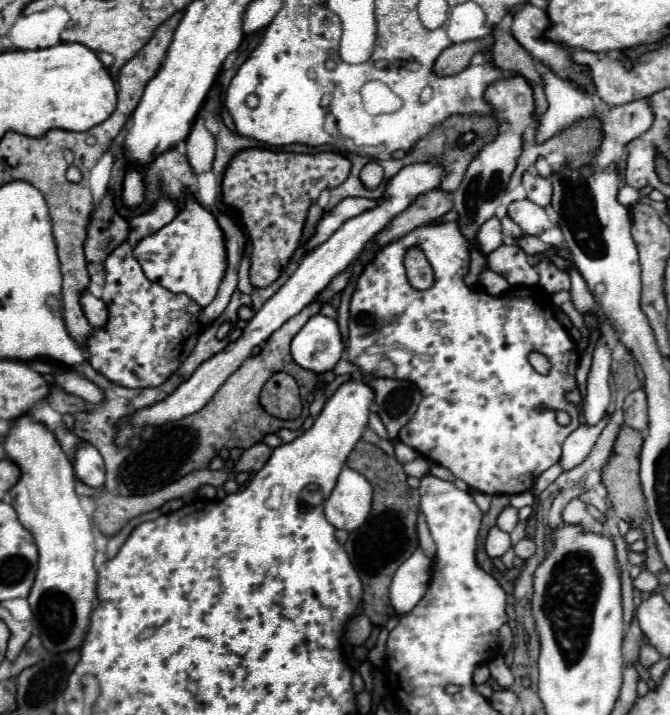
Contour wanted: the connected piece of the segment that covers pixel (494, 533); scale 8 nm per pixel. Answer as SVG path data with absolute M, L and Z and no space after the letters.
M492 528L488 532L488 538L486 538L486 552L490 558L498 558L498 556L504 556L504 552L512 546L510 544L510 536L506 532L502 532L500 528Z

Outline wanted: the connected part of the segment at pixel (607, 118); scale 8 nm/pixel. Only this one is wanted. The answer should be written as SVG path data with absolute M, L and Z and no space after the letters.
M634 100L622 106L608 106L600 114L602 134L612 136L620 144L628 144L652 126L652 110L648 100Z

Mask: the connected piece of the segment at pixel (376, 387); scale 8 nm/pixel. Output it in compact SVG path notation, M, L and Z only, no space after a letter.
M378 378L370 380L368 386L374 390L374 410L384 422L390 440L394 440L402 426L414 416L422 396L412 382Z

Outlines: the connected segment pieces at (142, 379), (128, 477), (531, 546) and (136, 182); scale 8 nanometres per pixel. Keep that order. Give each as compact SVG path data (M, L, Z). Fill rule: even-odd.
M162 196L150 212L132 218L128 240L106 258L106 284L102 288L104 302L90 290L84 294L84 298L80 298L84 316L88 318L90 326L96 328L86 346L86 352L90 354L88 362L96 372L124 388L164 384L180 368L180 362L188 358L192 346L196 346L198 336L202 334L202 324L198 322L202 308L186 294L172 294L160 284L150 282L132 254L140 238L164 228L168 222L172 222L172 218L176 218L176 214L176 204Z
M312 302L310 306L306 306L300 314L296 314L294 318L290 318L282 328L278 328L264 344L262 352L258 356L248 358L220 388L218 392L212 396L212 400L198 410L196 414L190 414L182 420L176 422L168 422L164 426L160 426L158 430L154 430L152 434L152 442L150 438L142 440L140 446L136 446L128 460L126 460L126 468L122 472L122 480L120 484L120 494L130 496L130 494L150 494L156 492L176 480L180 480L182 476L190 474L192 470L200 470L206 468L208 462L218 456L218 452L222 448L250 448L256 442L262 440L264 434L270 432L278 432L280 428L290 428L290 430L298 430L302 426L302 422L308 418L308 402L306 402L306 394L310 390L314 390L314 386L322 380L322 382L332 382L334 380L334 372L324 372L324 374L312 374L312 370L304 370L302 366L296 366L296 362L290 356L290 338L294 338L294 334L306 324L306 320L314 314L320 312L320 302ZM274 372L288 372L290 376L294 376L294 380L300 386L300 396L304 400L304 410L296 420L278 420L274 416L268 416L266 410L260 406L260 390L266 384L266 380L274 374Z
M524 538L524 540L520 540L520 542L514 546L514 552L516 552L516 556L520 556L522 560L526 560L526 558L530 558L530 556L536 552L536 544L534 544L534 540Z
M128 170L122 182L122 200L128 208L136 208L144 202L144 178L140 178L140 170Z

